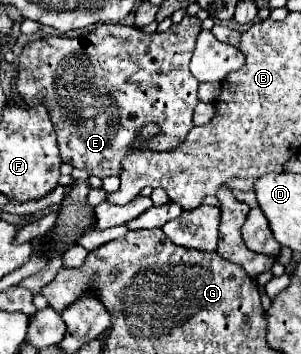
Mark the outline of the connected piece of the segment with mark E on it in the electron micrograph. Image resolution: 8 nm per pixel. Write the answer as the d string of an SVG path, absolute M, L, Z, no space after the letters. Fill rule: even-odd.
M184 16L182 22L172 24L166 32L152 34L124 24L100 24L96 30L80 38L42 34L34 42L28 42L20 52L16 88L26 104L28 100L42 100L46 106L58 134L62 162L102 180L108 176L120 176L122 160L132 152L134 144L142 144L154 152L174 150L184 142L194 126L192 112L198 104L198 80L190 74L188 62L200 30L200 20L196 16ZM150 122L158 124L160 132L148 142L140 142L140 130Z

